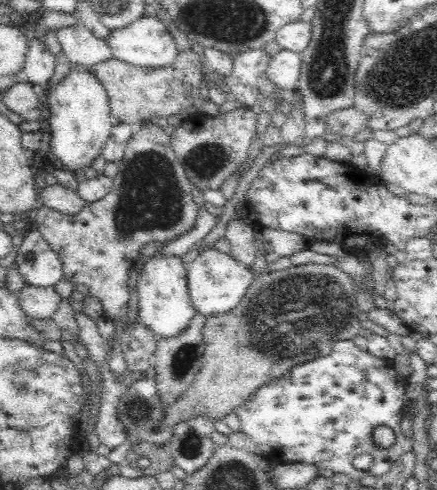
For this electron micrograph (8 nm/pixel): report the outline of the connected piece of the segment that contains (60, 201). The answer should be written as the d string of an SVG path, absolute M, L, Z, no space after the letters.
M58 183L48 185L39 190L39 205L53 208L67 215L75 215L82 212L87 202L72 189L68 189Z

